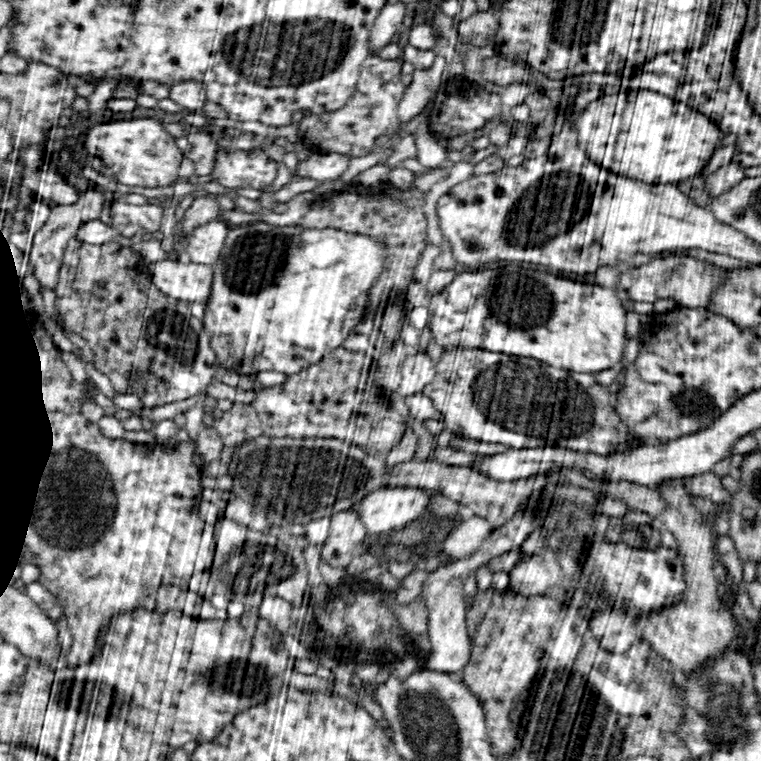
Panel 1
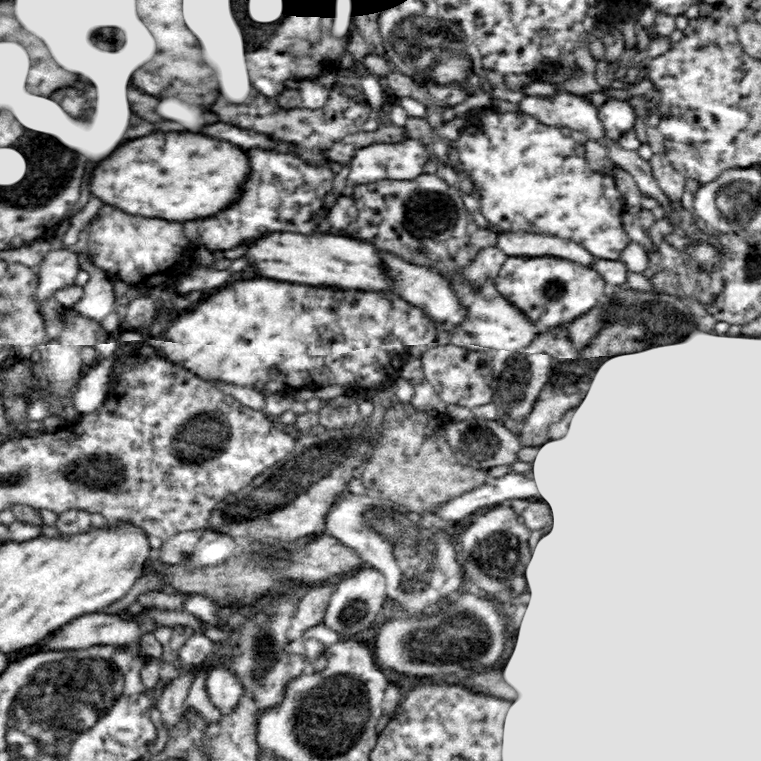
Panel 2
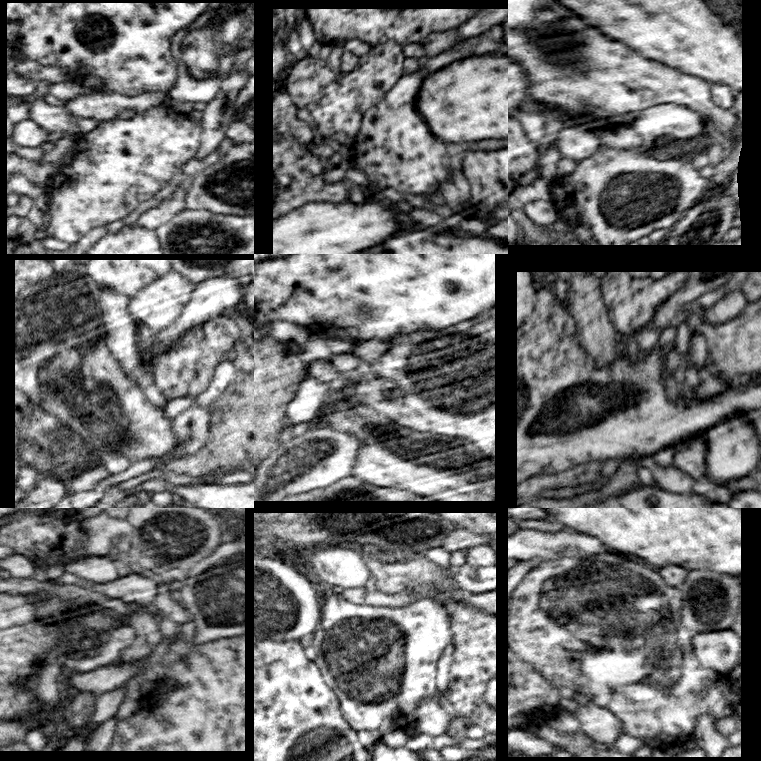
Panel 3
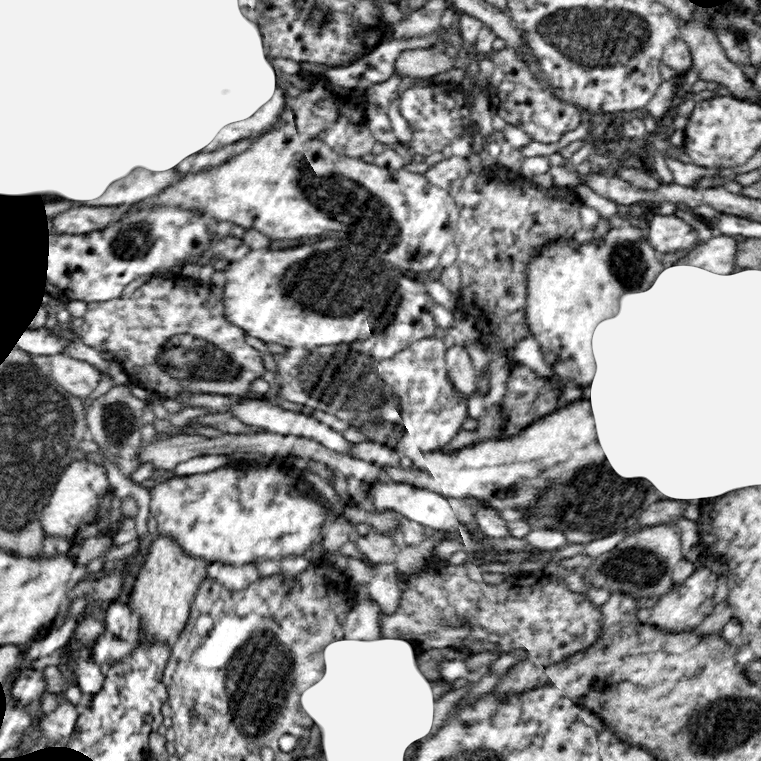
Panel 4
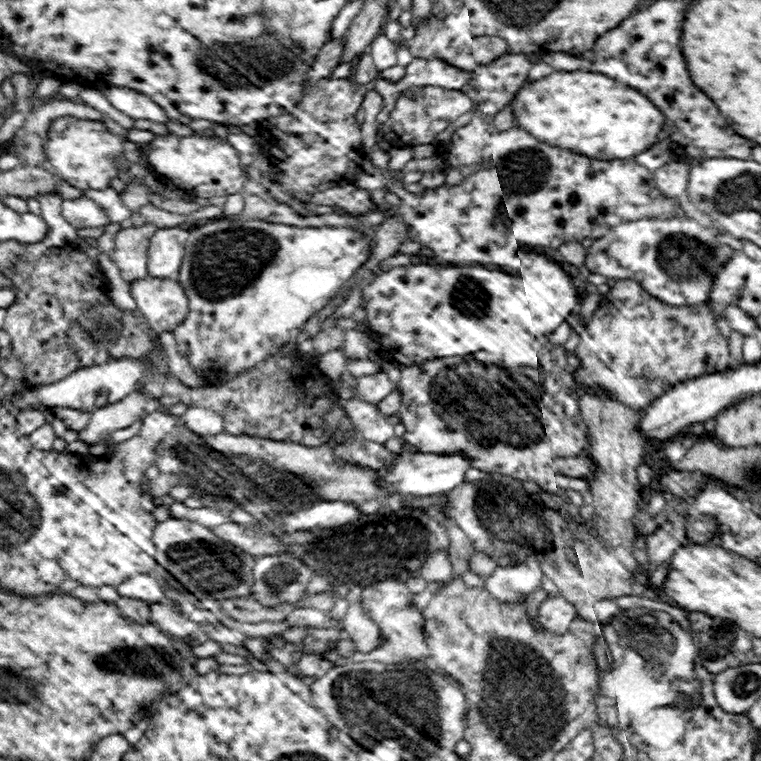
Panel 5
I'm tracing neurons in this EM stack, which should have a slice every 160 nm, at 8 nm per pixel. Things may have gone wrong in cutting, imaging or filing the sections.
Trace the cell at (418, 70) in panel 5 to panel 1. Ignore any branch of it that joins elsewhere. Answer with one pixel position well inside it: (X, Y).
(431, 155)

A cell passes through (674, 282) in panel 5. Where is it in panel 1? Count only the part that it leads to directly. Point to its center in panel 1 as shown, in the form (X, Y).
(687, 281)

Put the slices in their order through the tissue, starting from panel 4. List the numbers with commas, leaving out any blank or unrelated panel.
4, 1, 5, 3, 2

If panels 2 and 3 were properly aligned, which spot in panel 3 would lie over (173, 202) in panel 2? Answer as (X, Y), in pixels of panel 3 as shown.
(463, 128)

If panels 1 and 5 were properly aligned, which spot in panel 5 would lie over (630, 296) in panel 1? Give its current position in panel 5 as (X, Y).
(590, 274)

